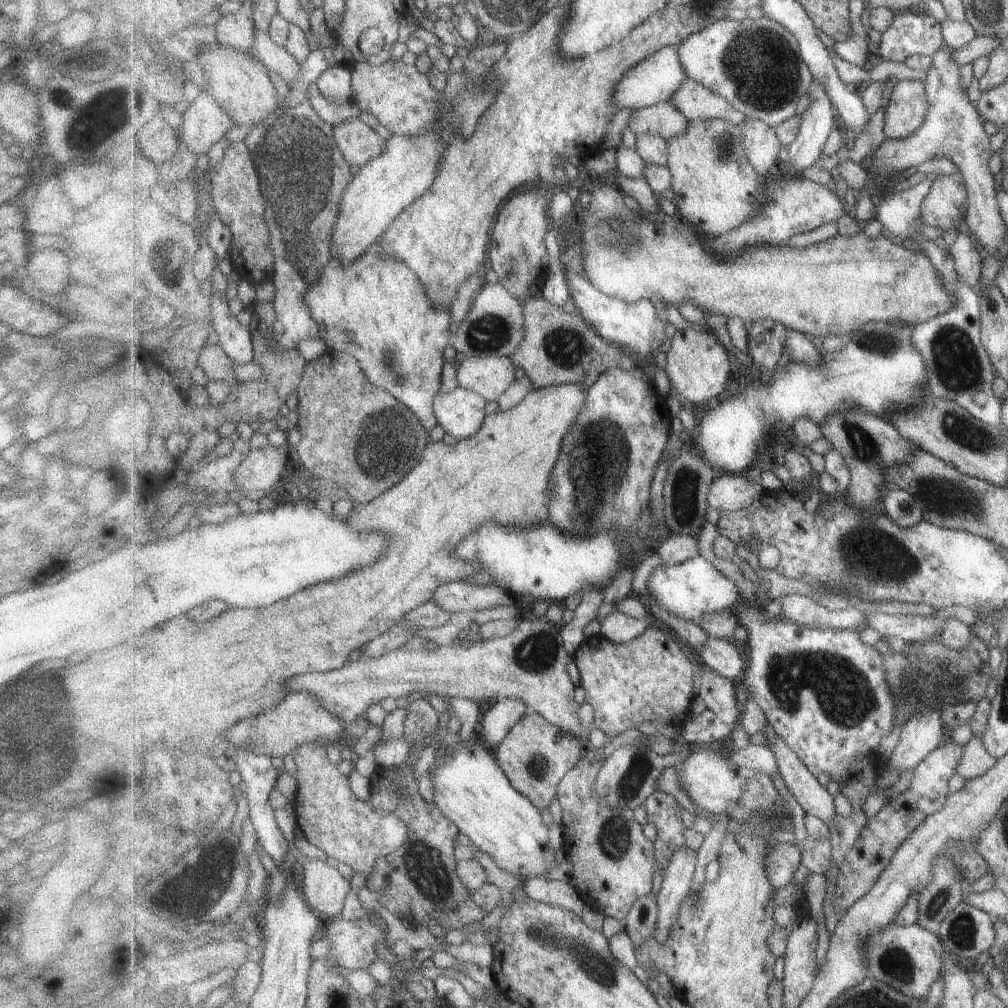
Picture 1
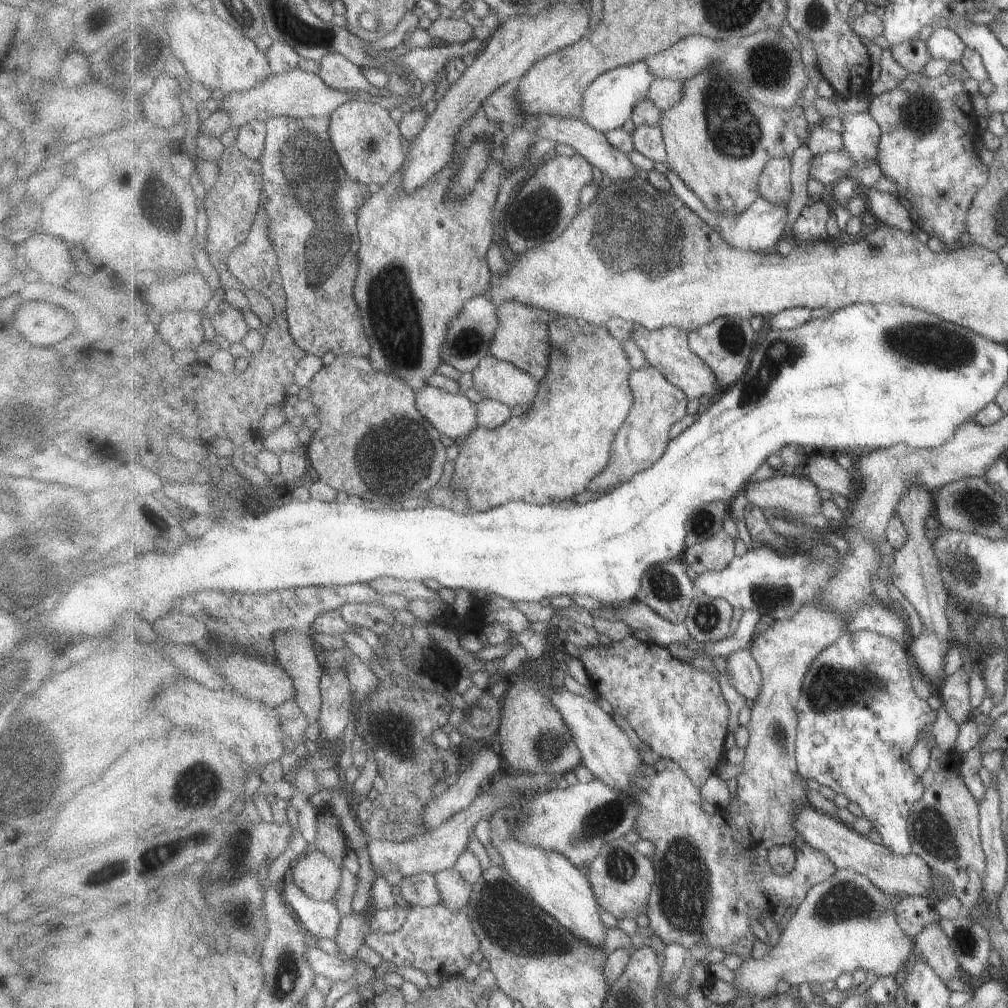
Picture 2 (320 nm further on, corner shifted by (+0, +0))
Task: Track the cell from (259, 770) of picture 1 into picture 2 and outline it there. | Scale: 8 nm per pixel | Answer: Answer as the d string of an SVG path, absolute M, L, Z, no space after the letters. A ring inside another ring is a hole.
M291 880L283 885L282 895L311 936L337 938L343 916L333 900L315 900Z

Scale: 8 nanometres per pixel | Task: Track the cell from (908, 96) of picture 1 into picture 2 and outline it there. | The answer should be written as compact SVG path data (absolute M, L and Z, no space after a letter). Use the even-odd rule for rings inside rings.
M923 72L910 73L897 88L872 98L868 108L882 128L877 160L882 176L897 183L895 196L909 209L917 226L951 246L959 246L959 238L968 232L969 209L990 177L989 167L975 149L975 142L981 140L982 134L977 130L979 116L973 110L970 96L964 82L947 72L936 77L927 77Z

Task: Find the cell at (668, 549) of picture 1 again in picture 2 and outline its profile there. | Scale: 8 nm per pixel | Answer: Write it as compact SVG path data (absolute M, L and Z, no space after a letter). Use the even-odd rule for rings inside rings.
M721 529L709 540L687 547L682 559L697 574L727 568L735 554L735 538Z

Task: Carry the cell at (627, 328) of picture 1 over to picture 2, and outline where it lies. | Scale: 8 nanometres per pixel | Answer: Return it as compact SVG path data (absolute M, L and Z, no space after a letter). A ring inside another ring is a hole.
M634 325L631 338L644 353L648 363L654 366L661 374L665 375L675 386L688 394L690 399L698 399L701 396L708 396L711 400L723 395L720 383L711 367L692 351L689 344L690 331L679 327L663 327L651 330L641 325Z

